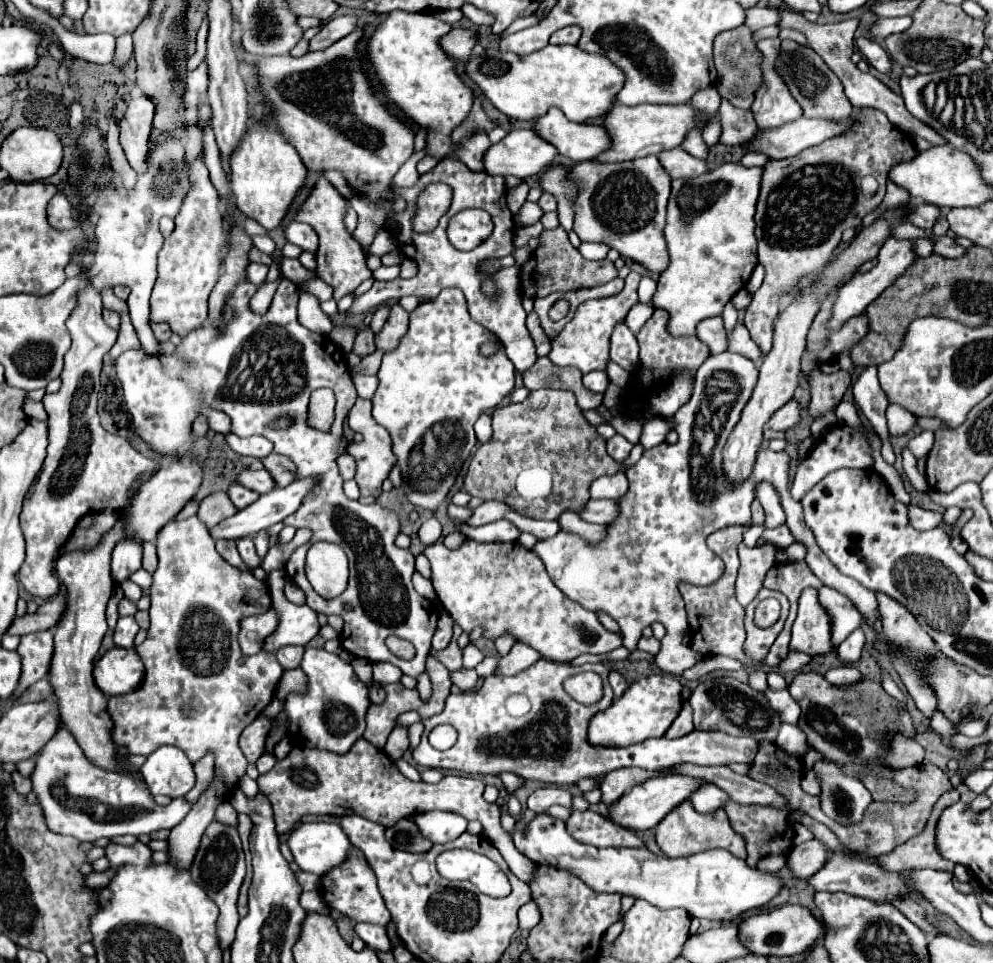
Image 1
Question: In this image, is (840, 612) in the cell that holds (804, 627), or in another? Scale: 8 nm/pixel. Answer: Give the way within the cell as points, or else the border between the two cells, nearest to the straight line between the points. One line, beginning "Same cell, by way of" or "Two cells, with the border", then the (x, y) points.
Two cells, with the border (818, 589), (818, 601), (821, 601), (821, 604), (825, 607), (826, 613), (830, 614), (830, 637), (832, 637), (833, 644), (836, 647)

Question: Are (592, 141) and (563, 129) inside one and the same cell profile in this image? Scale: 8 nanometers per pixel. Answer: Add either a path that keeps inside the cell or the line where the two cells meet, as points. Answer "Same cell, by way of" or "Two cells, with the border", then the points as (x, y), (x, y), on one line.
Same cell, by way of (578, 130)

